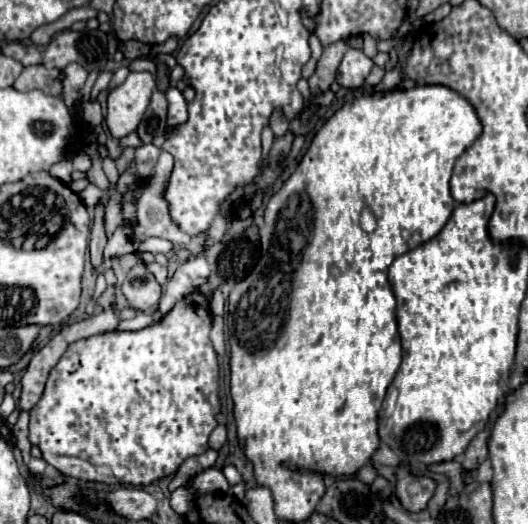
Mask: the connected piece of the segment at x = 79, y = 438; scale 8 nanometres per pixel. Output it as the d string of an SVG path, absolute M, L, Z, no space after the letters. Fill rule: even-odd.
M192 292L192 294L184 296L184 300L178 300L174 304L174 308L166 316L162 316L162 320L150 324L144 330L138 330L138 332L114 330L114 332L104 332L104 334L90 336L90 338L70 344L68 350L64 352L64 356L60 358L60 362L52 368L40 402L30 410L30 442L42 450L42 458L48 464L60 470L64 476L70 476L76 480L107 485L147 486L154 480L174 474L188 456L196 456L196 454L202 454L208 450L208 438L218 424L216 416L220 412L220 398L218 398L220 376L218 376L218 358L216 358L216 352L210 342L210 328L212 328L212 314L208 308L208 300L200 292Z

